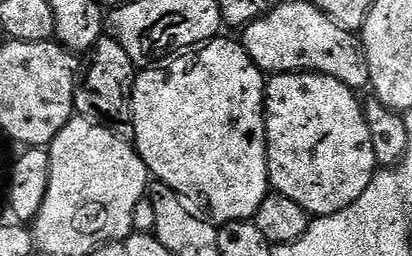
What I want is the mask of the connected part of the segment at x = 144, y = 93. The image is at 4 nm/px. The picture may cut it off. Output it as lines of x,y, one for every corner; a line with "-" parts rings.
224,39
209,40
191,54
177,55
167,66
143,69
136,77
132,95
130,128
136,135
136,153
144,159
149,173
185,201
201,200
217,225
253,219
270,194
264,107
266,76
239,39

